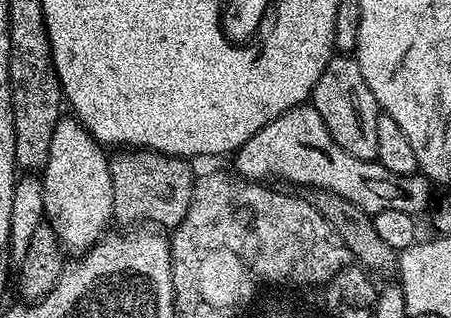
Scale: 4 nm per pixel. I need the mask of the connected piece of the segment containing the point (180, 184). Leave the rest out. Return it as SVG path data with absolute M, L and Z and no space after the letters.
M122 149L110 159L112 177L113 218L122 225L153 225L173 229L188 213L196 171L184 159L162 155L159 151Z

